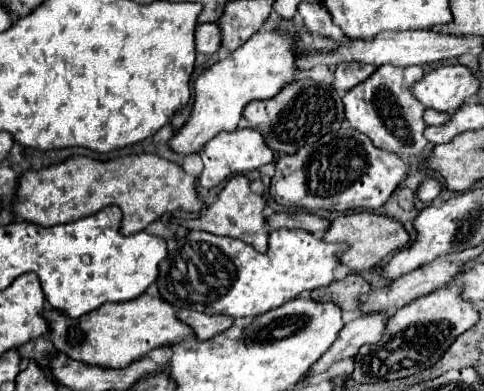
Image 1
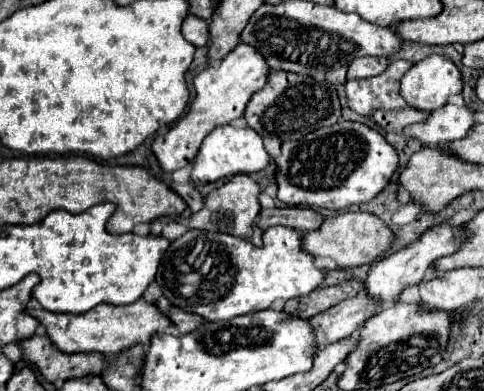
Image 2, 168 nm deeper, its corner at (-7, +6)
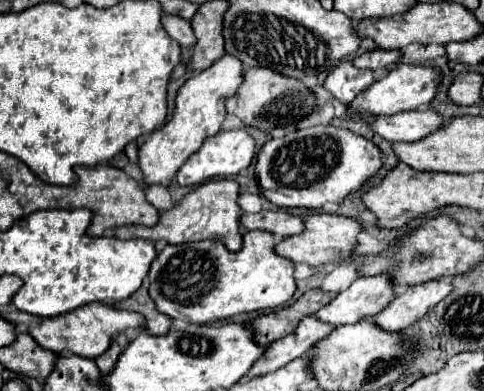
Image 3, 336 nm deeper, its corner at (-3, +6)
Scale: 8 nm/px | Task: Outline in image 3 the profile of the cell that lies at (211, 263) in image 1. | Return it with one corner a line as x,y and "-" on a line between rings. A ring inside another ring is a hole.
264,230
246,232
244,246
238,252
230,252
224,246
224,242
216,242
216,240
166,244
164,250
158,254
156,262
152,262
148,280
150,280
150,298
156,302
156,308
168,314
170,318
180,318
188,324
212,324
242,312
278,308
286,304
296,292
294,264
288,258
276,254
274,236

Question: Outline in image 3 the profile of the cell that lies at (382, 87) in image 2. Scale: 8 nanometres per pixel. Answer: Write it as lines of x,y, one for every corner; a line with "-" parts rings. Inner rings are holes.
350,62
338,64
326,78
324,88
332,92
342,104
350,104
356,96
376,82
372,70
358,70

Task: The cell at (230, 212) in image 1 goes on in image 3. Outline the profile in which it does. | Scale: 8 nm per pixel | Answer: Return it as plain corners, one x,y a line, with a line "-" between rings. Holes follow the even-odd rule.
210,180
202,186
198,186
194,192
184,196
172,210
160,212
160,220
156,226
132,226
134,236
146,238
146,240
166,240
168,244
182,244
182,242
194,242
194,240
220,240
228,246
228,250
236,252
242,248
242,232
240,232
240,216
242,210
238,206
240,196
240,184
236,180

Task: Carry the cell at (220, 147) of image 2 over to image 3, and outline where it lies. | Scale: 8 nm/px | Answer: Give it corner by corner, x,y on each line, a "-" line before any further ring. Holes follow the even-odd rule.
220,130
220,134
216,134
214,138
204,140
202,148
182,164
182,168
176,174
176,180
180,182
180,186
198,186
212,178
234,178
240,170
252,164
254,152
256,152
254,138
246,130
232,130
232,132

